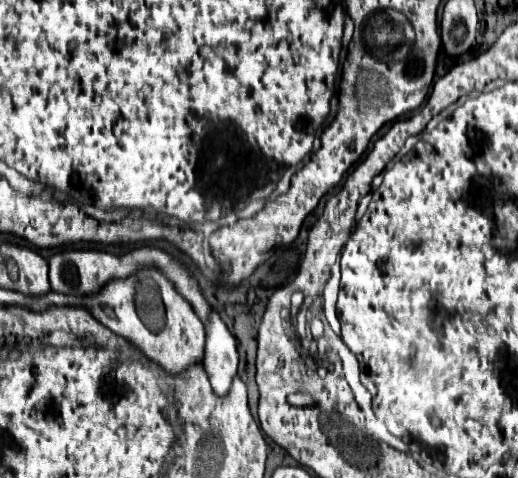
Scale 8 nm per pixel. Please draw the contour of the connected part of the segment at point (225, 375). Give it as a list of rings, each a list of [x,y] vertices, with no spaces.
[[[210,308],[206,330],[206,350],[204,350],[204,366],[208,368],[212,388],[224,396],[232,384],[232,376],[238,370],[238,352],[236,338],[228,332],[226,324],[220,318],[220,312]]]

